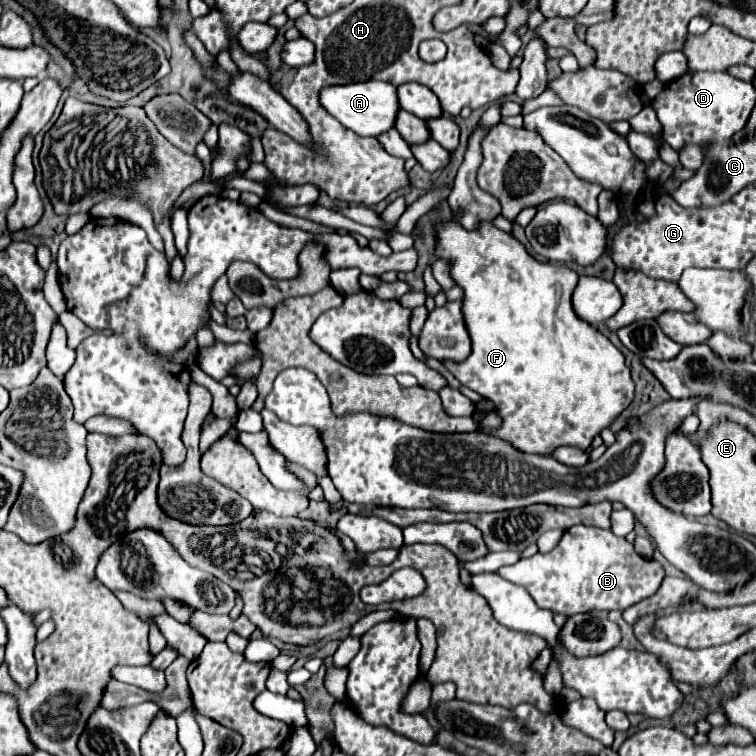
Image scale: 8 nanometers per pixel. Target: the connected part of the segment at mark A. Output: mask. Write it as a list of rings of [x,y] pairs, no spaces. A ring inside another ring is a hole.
[[[365,81],[365,83],[347,83],[347,85],[329,85],[319,93],[321,107],[327,107],[329,115],[333,115],[343,127],[351,129],[361,137],[377,137],[383,131],[391,129],[395,123],[395,115],[399,111],[397,89],[391,83],[383,81]]]

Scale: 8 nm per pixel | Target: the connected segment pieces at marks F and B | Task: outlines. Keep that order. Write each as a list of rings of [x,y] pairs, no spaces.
[[[451,217],[449,223],[439,221],[437,237],[437,255],[451,261],[451,277],[465,291],[463,315],[473,339],[473,353],[463,363],[445,363],[445,367],[465,387],[489,399],[501,417],[497,429],[485,427],[481,431],[505,439],[523,453],[551,455],[563,445],[573,445],[581,451],[589,449],[593,437],[611,427],[621,411],[629,407],[635,385],[623,353],[599,329],[575,315],[571,293],[579,275],[565,265],[549,265],[533,259],[513,235],[499,231],[491,223],[467,231]]]
[[[575,525],[569,527],[559,545],[549,553],[535,553],[511,567],[501,567],[499,575],[515,585],[523,585],[541,609],[561,615],[589,611],[625,611],[645,595],[653,595],[665,579],[659,561],[643,559],[625,537],[613,535],[611,529]]]

